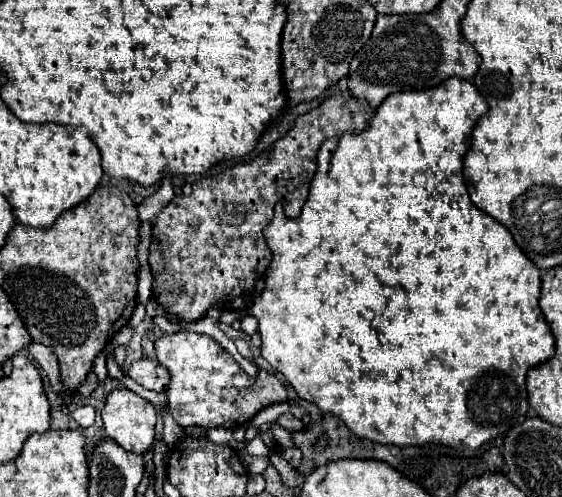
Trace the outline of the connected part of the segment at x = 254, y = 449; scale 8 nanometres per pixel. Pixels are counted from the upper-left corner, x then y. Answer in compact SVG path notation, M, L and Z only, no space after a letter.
M255 436L245 448L247 448L247 452L249 452L251 456L269 456L269 454L271 454L271 450L263 444L263 440L261 440L259 436Z

